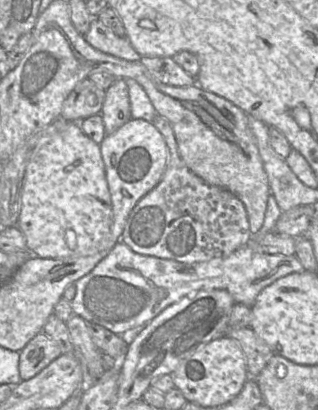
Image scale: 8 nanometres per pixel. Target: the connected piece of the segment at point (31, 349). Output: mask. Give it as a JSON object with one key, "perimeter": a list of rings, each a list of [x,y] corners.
{"perimeter":[[[44,331],[38,333],[20,351],[19,374],[21,380],[36,376],[62,354],[60,346]]]}

